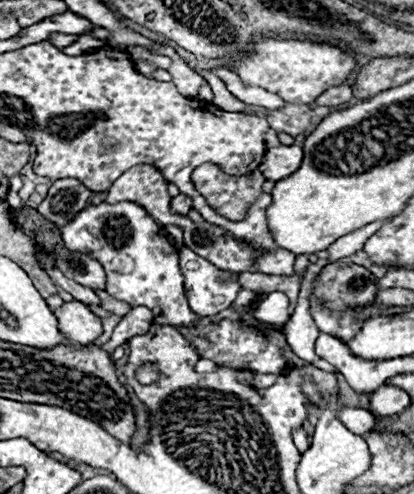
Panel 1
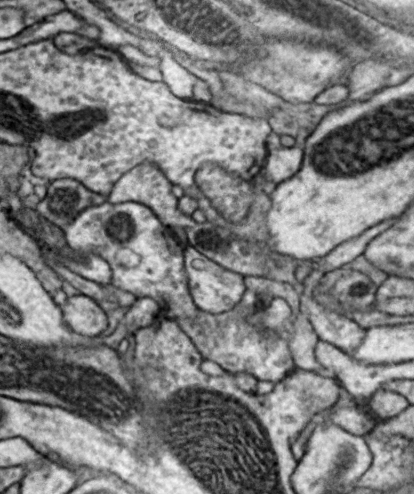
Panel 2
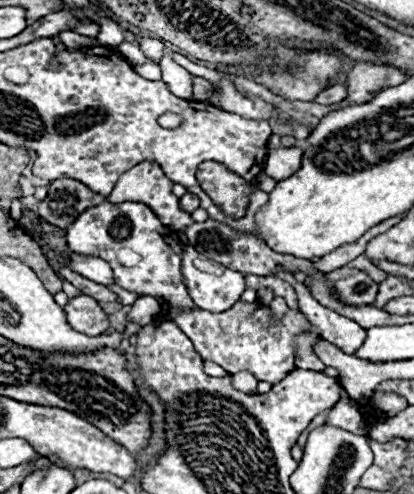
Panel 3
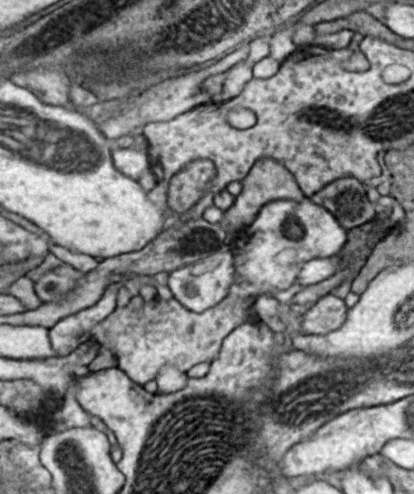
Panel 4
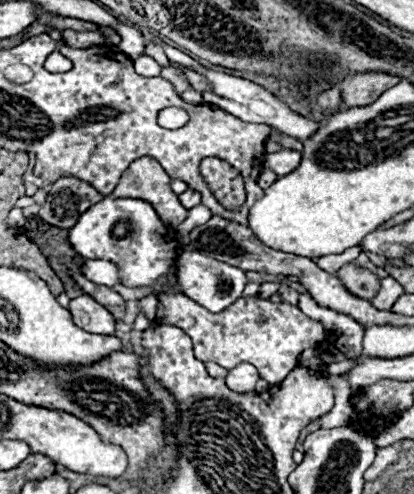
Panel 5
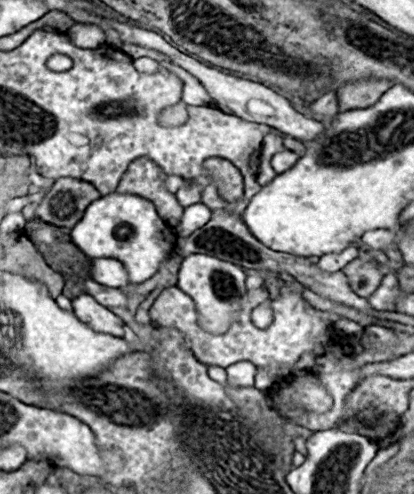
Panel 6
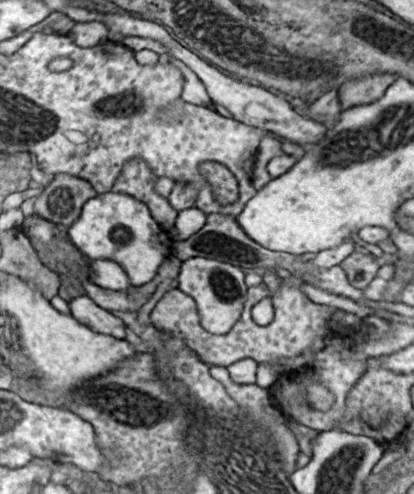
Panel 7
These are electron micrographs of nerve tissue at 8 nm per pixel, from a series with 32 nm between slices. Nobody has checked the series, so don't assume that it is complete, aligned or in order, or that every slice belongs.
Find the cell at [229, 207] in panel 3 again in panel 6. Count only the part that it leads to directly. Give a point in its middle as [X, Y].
[229, 181]

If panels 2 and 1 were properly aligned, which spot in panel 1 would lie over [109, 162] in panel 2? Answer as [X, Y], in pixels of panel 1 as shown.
[109, 160]

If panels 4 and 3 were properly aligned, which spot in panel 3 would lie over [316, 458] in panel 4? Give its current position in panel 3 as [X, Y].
[97, 458]

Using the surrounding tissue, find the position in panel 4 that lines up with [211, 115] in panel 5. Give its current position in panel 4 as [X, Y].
[202, 115]

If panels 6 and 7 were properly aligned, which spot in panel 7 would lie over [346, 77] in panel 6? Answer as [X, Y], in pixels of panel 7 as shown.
[351, 71]

